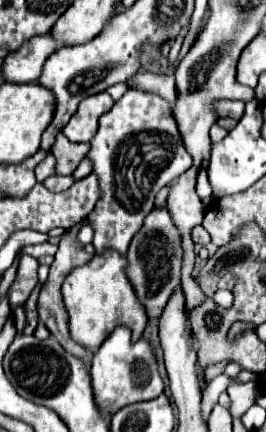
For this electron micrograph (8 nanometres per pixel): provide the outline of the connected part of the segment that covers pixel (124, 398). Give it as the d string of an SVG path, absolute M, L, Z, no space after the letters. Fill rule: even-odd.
M117 326L109 334L109 338L101 344L101 348L93 354L91 380L93 380L93 392L95 392L97 406L109 414L133 402L153 400L165 390L165 384L159 376L159 366L157 366L157 358L155 358L155 350L151 342L145 338L133 342L131 330L125 326Z

